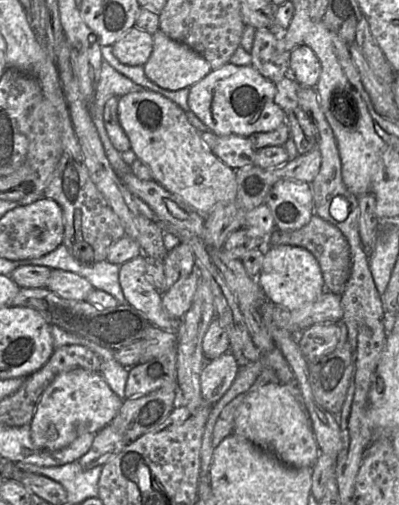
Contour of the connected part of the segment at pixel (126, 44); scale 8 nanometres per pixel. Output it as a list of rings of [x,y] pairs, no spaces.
[[[133,26],[112,45],[112,50],[122,64],[144,66],[153,51],[153,35]]]

